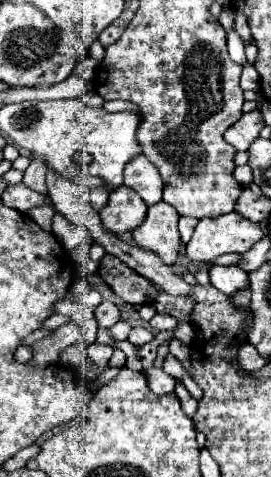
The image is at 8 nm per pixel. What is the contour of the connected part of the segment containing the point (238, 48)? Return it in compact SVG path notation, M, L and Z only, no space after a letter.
M233 28L231 34L227 36L227 48L229 48L229 56L231 56L233 62L237 62L237 64L241 64L241 66L247 62L243 40L241 40L241 36L235 32L235 28Z

